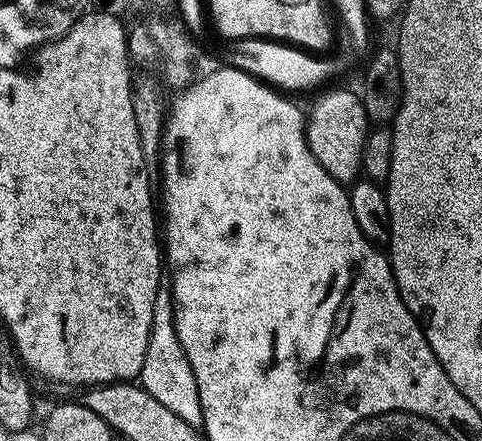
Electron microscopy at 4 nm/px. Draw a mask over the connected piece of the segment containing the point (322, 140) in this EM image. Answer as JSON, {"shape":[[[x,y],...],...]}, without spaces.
{"shape":[[[336,87],[333,91],[324,91],[312,103],[308,111],[308,121],[303,124],[302,132],[308,140],[310,153],[339,183],[349,184],[361,172],[364,162],[364,141],[368,131],[368,118],[359,94]]]}

